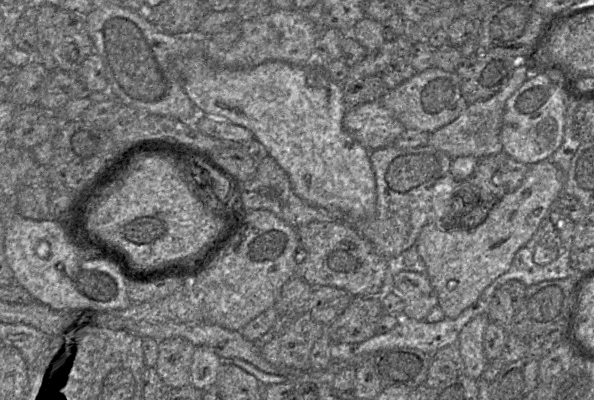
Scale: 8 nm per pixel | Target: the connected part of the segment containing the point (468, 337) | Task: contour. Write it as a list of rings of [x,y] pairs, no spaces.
[[[478,315],[461,330],[457,345],[463,360],[463,374],[479,380],[489,360],[484,351],[484,334],[490,323],[487,315]]]

